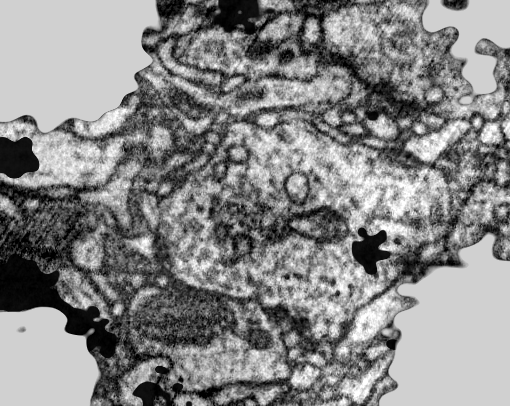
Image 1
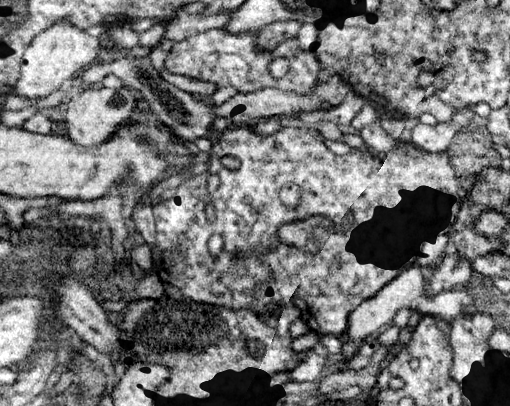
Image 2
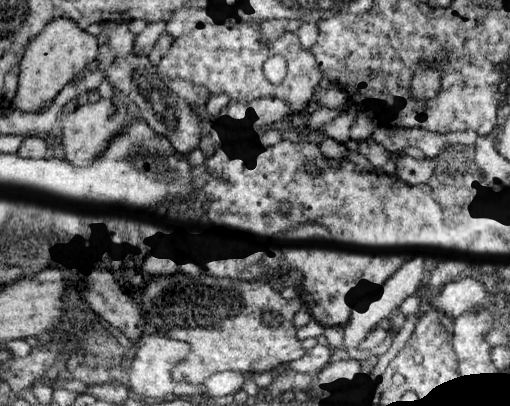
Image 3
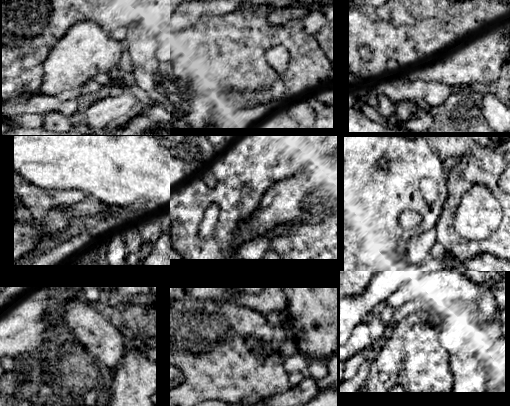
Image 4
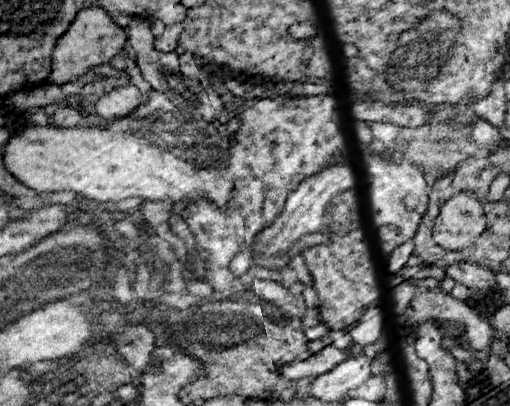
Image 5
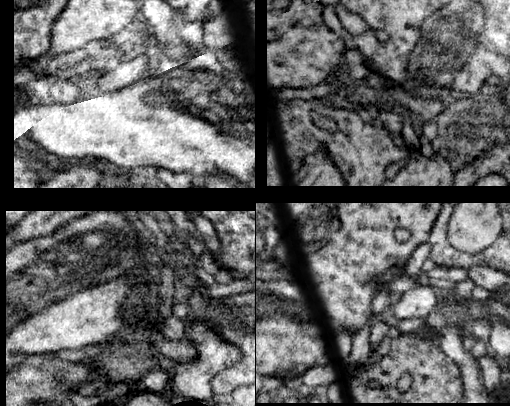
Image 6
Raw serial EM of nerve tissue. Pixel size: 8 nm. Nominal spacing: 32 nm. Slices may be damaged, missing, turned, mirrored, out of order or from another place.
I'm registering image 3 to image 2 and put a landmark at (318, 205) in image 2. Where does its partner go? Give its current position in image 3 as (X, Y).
(314, 218)

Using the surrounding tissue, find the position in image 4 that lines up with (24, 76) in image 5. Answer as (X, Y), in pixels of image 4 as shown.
(19, 83)

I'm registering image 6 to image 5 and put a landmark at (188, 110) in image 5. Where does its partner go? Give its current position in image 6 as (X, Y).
(233, 72)

